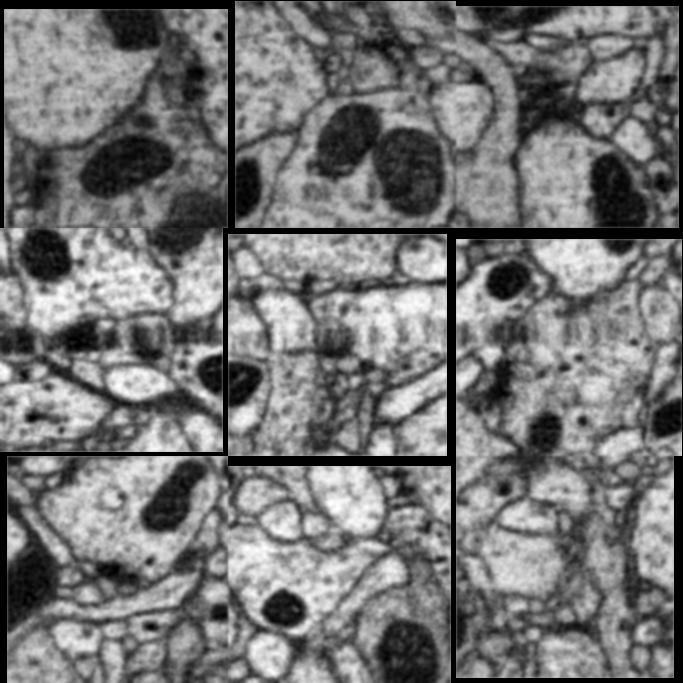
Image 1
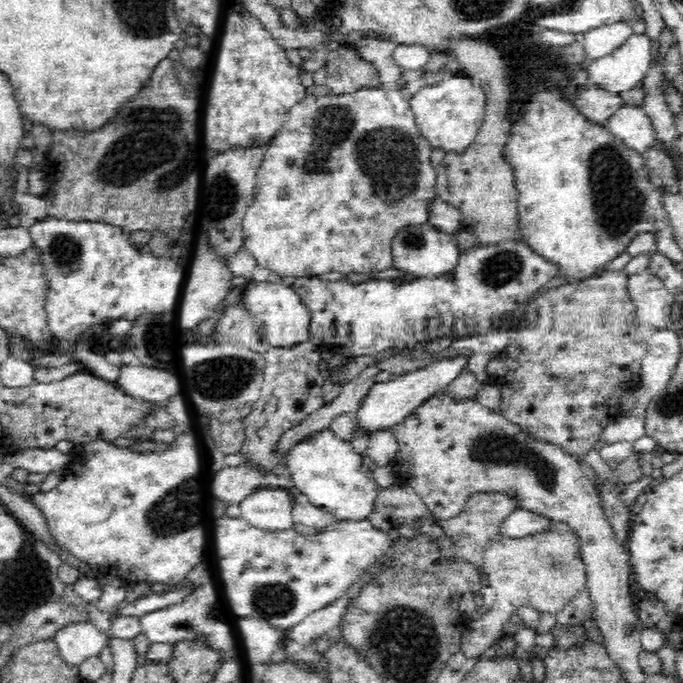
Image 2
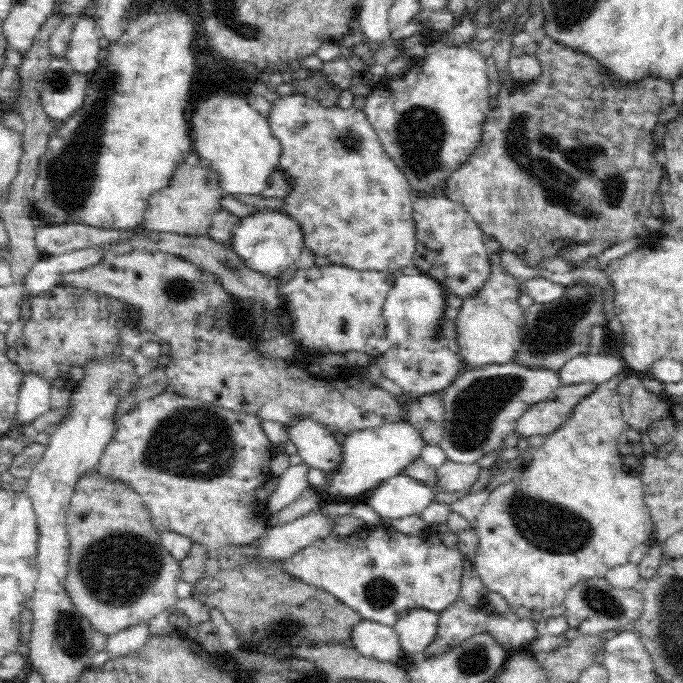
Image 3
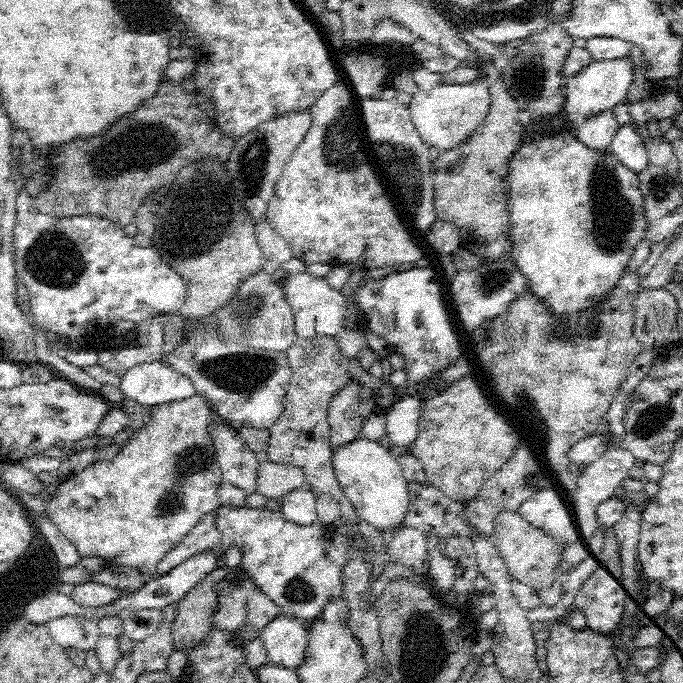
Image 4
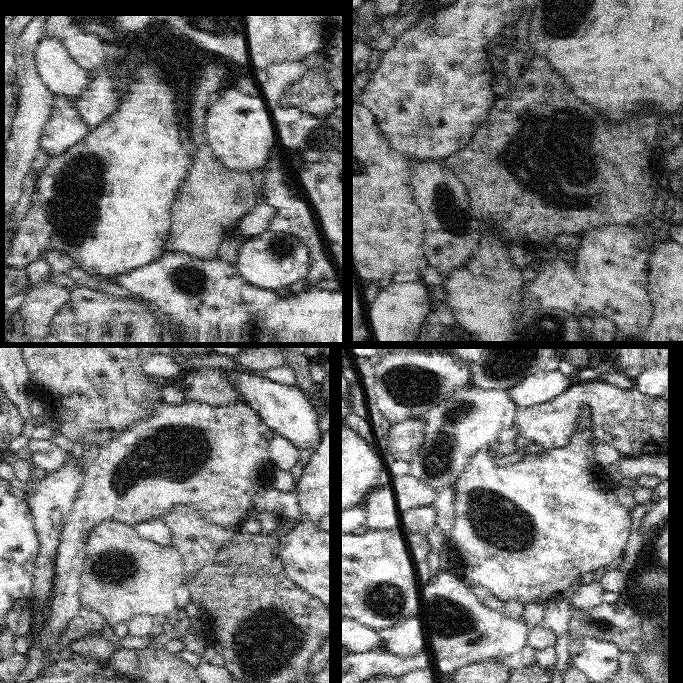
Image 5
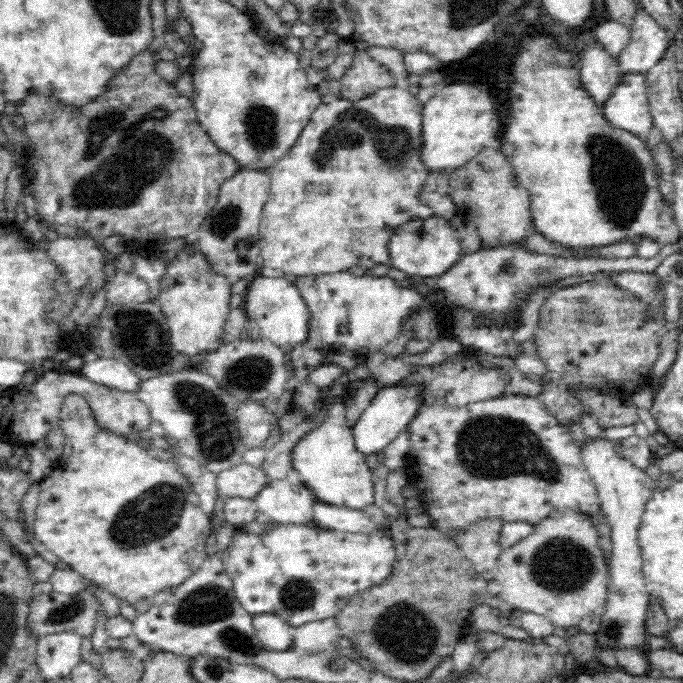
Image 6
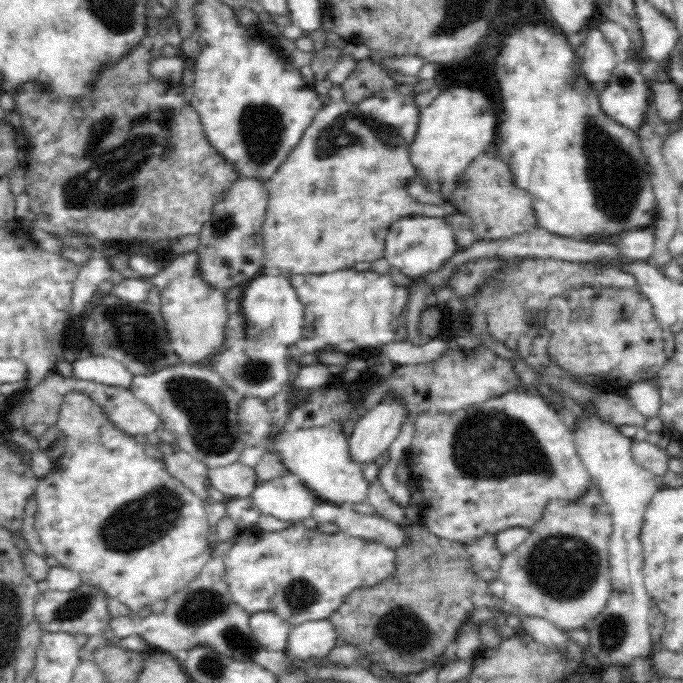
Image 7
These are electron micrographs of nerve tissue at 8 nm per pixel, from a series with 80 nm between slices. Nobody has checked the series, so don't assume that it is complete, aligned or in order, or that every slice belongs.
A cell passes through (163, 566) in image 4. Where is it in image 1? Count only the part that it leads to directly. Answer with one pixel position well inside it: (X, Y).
(207, 542)

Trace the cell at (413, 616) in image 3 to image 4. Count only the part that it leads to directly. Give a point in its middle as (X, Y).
(285, 639)

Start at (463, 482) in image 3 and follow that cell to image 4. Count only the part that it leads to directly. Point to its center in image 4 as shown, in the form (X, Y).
(274, 480)

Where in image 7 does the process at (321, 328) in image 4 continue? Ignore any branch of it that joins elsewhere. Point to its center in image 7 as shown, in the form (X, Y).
(270, 302)

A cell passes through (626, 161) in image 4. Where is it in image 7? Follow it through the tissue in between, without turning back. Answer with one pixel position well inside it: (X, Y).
(626, 101)

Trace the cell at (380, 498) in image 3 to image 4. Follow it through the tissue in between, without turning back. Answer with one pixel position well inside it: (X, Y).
(300, 506)

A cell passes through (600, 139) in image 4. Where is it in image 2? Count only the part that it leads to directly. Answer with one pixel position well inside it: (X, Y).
(597, 107)

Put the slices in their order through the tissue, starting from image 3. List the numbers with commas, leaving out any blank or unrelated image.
3, 7, 6, 5, 2, 1, 4

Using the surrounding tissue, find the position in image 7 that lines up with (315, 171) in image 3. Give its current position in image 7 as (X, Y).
(367, 171)

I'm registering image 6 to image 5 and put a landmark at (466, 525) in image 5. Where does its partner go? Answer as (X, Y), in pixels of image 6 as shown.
(189, 515)

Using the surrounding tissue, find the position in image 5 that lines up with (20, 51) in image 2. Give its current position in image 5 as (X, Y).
(679, 51)

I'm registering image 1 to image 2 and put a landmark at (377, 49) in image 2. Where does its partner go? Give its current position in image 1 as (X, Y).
(400, 49)

